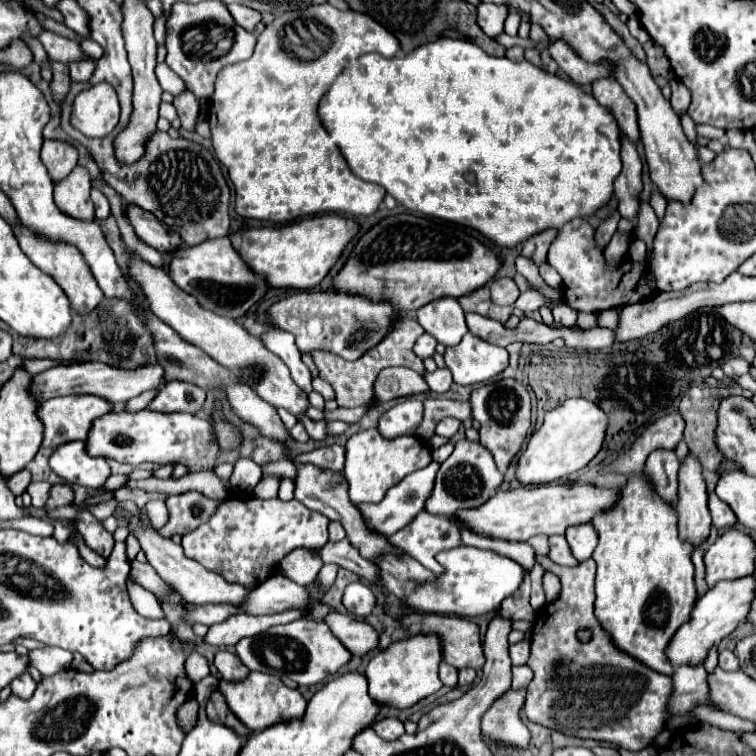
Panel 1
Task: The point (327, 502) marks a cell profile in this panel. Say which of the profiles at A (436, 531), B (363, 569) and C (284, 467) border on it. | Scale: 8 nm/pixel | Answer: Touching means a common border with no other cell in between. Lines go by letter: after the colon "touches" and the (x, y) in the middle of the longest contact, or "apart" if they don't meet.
A: touches (394, 546)
B: touches (358, 549)
C: touches (296, 473)

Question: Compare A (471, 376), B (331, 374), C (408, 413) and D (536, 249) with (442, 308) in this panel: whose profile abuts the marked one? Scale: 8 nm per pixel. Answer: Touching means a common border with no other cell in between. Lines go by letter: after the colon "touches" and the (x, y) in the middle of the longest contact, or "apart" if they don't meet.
A: touches (459, 341)
B: touches (419, 324)
C: apart
D: apart

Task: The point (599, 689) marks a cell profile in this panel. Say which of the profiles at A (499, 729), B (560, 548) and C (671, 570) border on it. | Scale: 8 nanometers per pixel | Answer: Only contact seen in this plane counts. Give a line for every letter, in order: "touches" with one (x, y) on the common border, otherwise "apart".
A: touches (525, 698)
B: touches (560, 564)
C: touches (610, 637)

